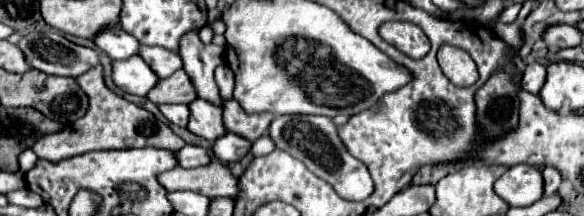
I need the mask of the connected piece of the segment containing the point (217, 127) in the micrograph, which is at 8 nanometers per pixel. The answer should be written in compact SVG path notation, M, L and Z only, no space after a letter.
M193 100L193 104L189 104L191 110L191 118L189 118L189 130L205 140L215 142L217 138L225 136L227 130L223 126L223 108L219 108L217 104L211 104L207 100Z

